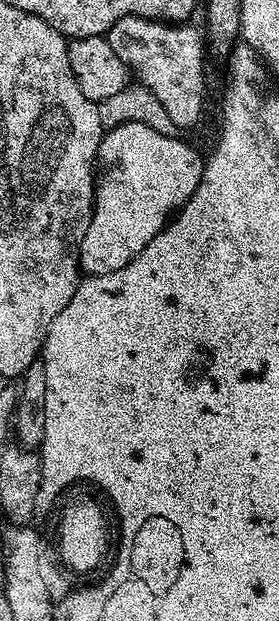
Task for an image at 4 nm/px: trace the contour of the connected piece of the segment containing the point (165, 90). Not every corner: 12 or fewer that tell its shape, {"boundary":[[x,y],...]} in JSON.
{"boundary":[[126,16],[106,37],[177,128],[204,110],[206,38]]}

